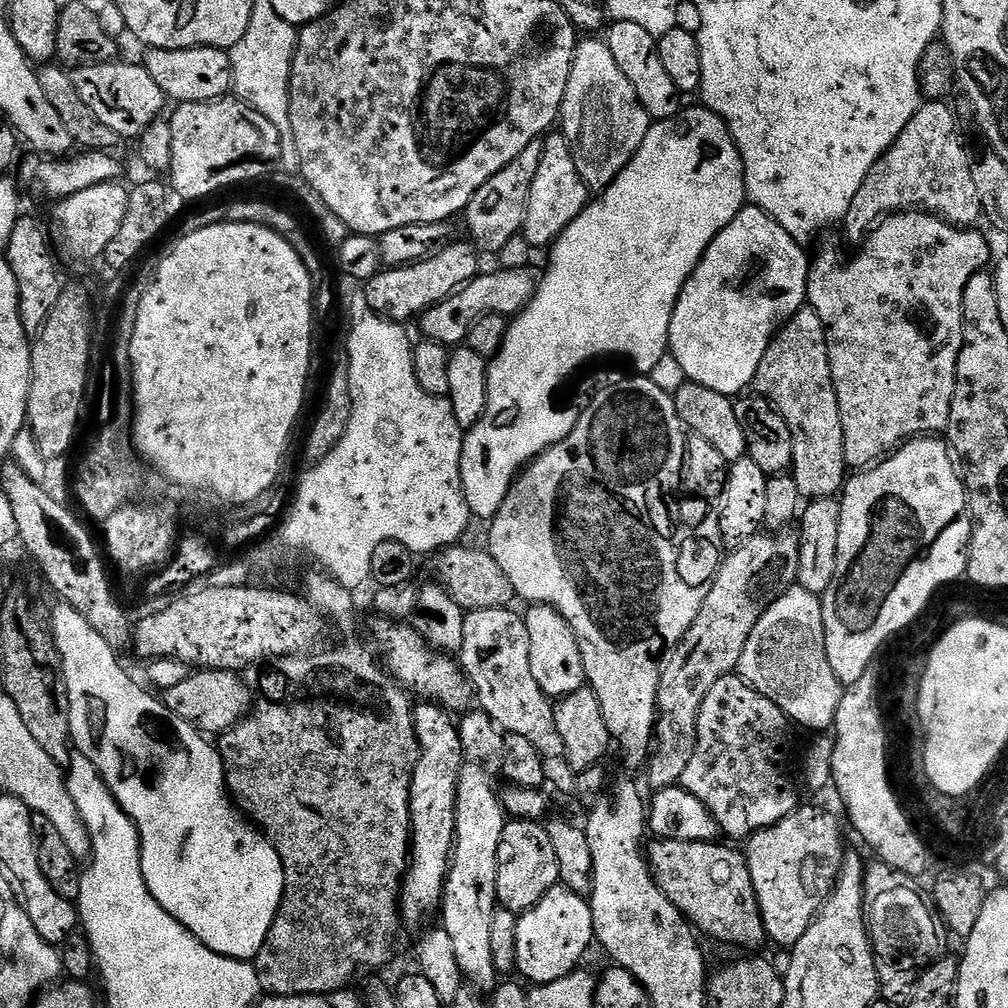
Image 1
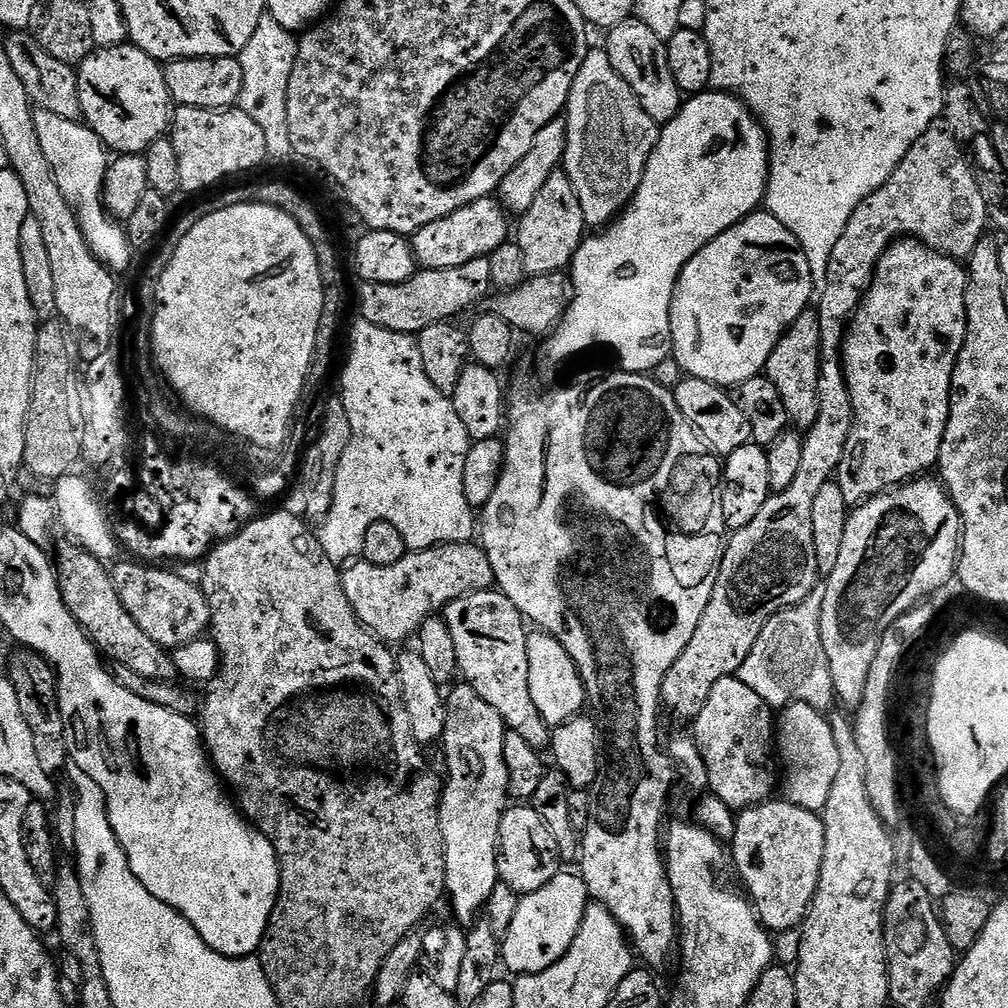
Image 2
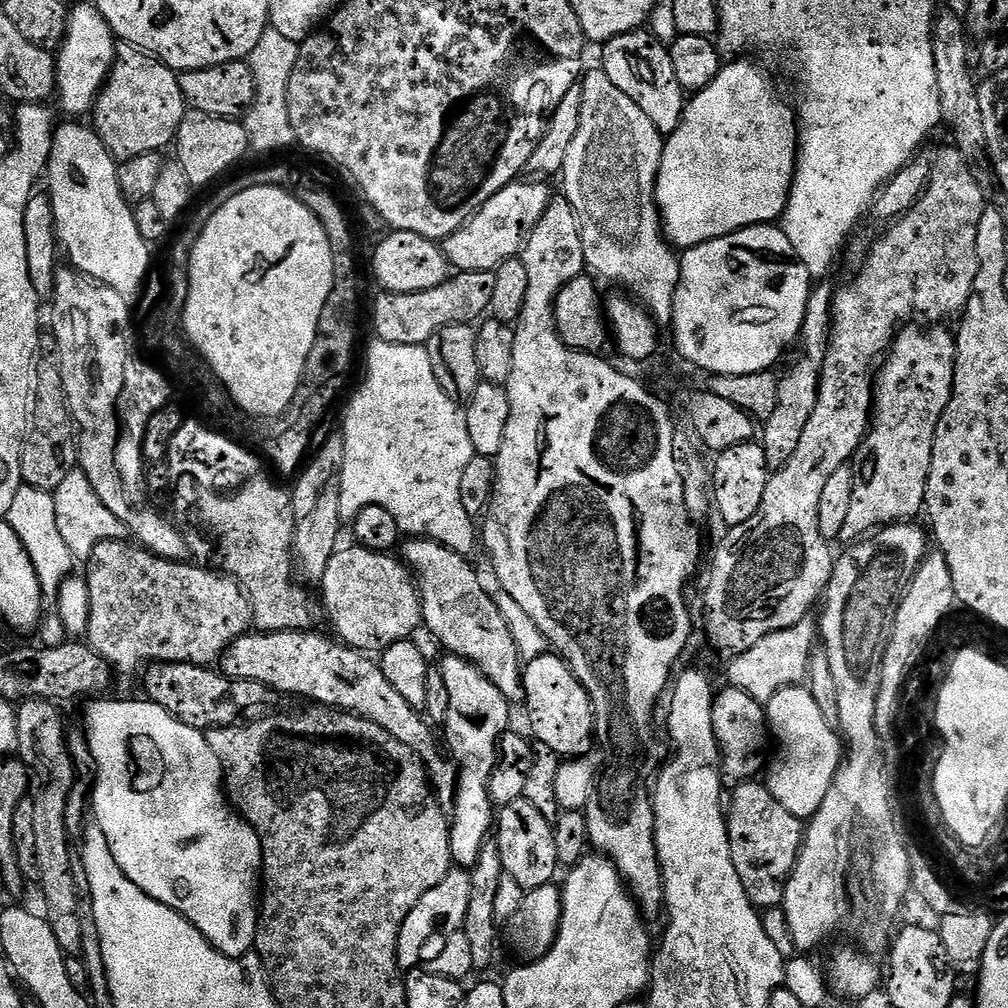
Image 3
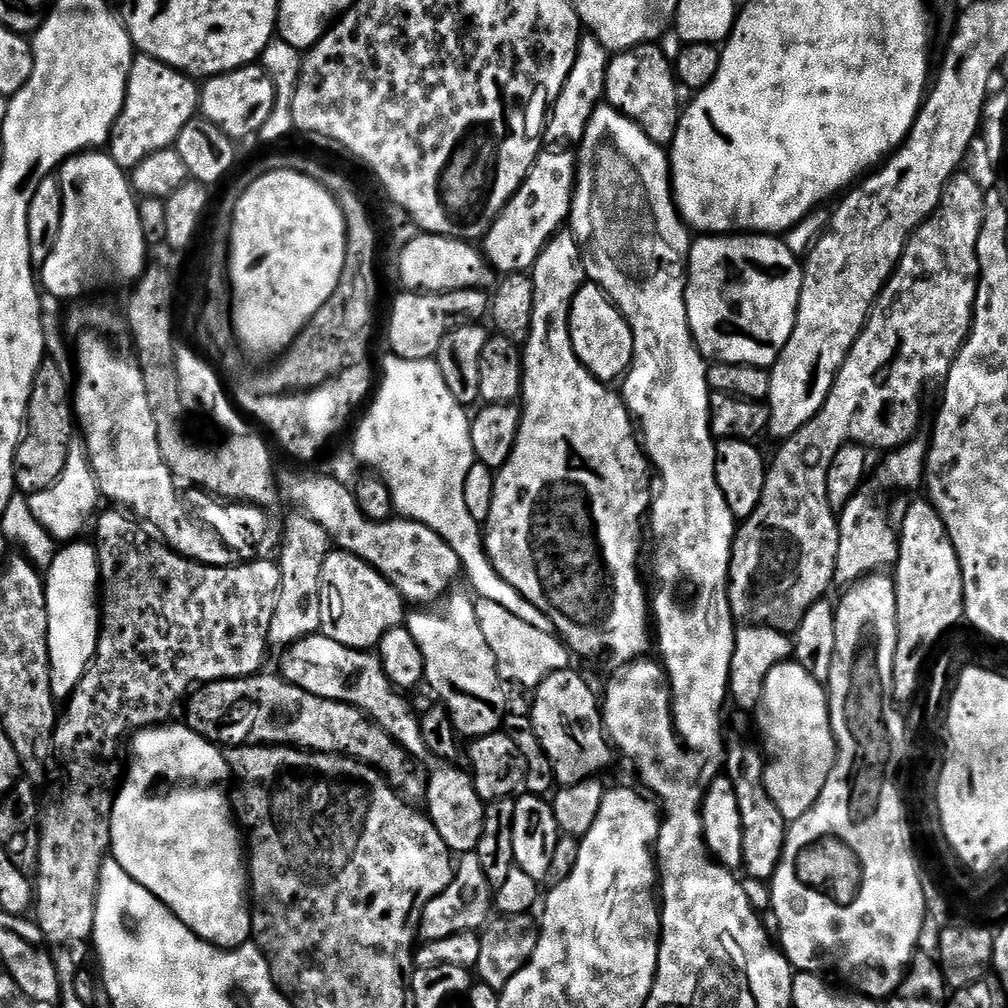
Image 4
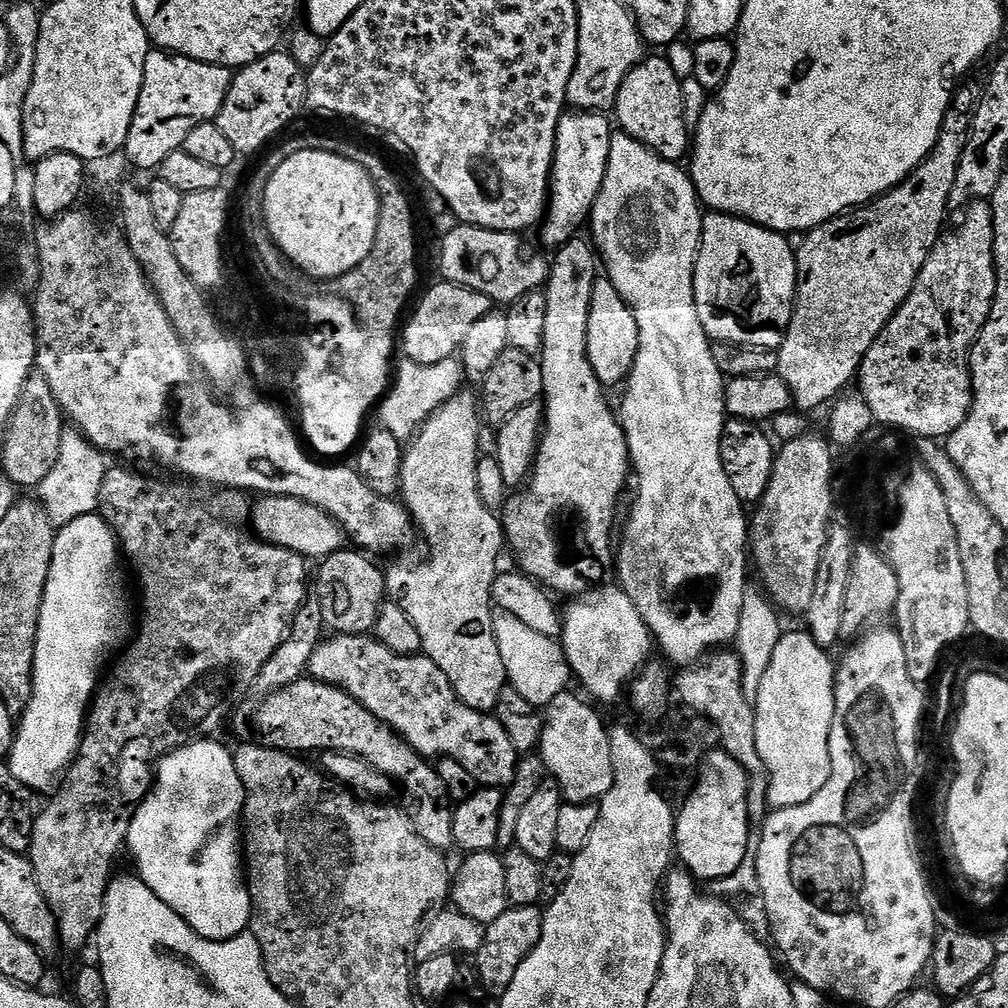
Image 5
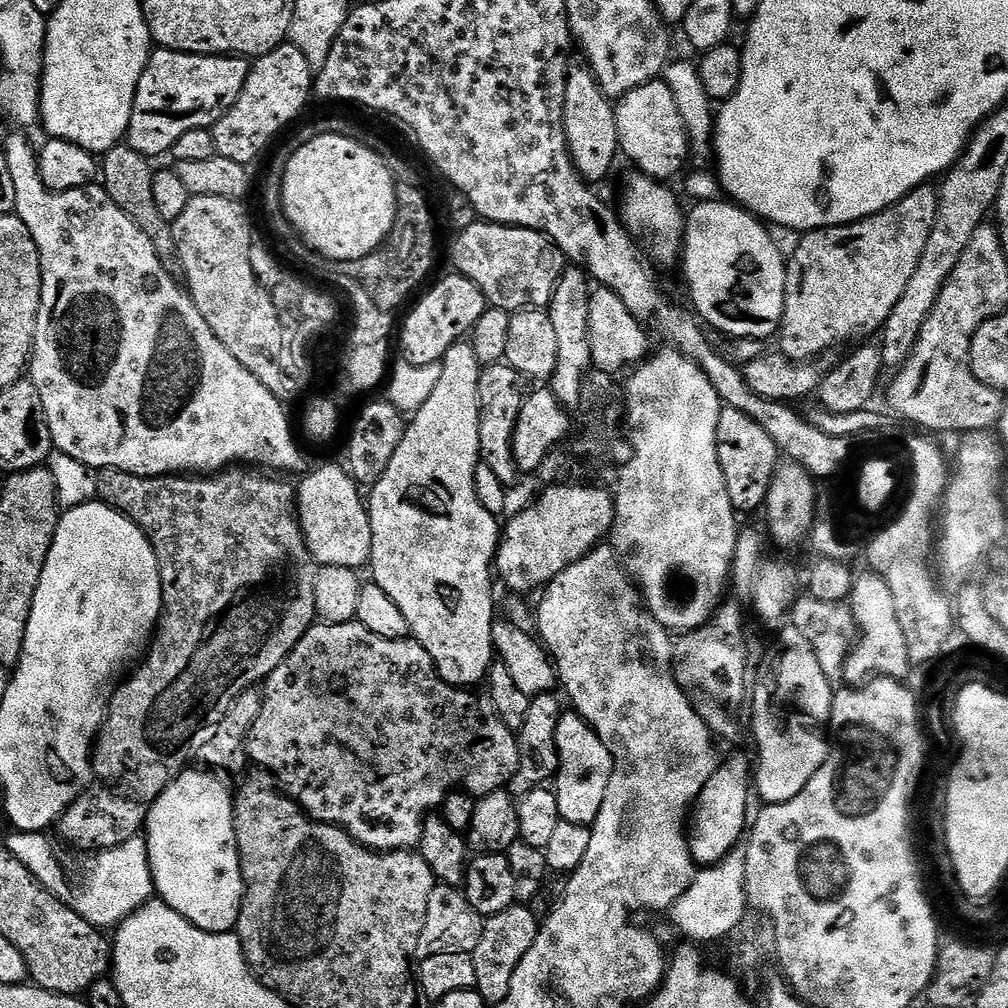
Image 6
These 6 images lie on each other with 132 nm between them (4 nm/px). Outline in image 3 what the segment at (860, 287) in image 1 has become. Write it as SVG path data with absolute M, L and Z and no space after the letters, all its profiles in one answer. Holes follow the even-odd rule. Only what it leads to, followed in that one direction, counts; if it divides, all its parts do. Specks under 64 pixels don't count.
M904 326L897 331L874 376L872 423L850 461L854 474L854 495L850 497L850 511L840 535L845 545L855 544L881 526L915 521L916 515L925 511L926 482L930 478L930 458L934 458L934 438L938 434L938 422L942 422L942 414L952 397L955 365L956 338L951 327Z

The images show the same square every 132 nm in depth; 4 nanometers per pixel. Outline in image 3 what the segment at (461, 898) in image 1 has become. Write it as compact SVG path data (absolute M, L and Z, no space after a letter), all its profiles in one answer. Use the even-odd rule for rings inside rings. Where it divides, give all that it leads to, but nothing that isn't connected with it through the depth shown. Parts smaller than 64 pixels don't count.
M448 654L445 657L439 665L450 695L450 707L444 721L444 742L451 759L458 767L457 793L450 824L450 850L453 865L471 870L478 862L482 846L490 838L491 828L492 831L494 828L496 810L489 798L489 779L496 765L500 738L511 725L512 706L476 665L462 656Z

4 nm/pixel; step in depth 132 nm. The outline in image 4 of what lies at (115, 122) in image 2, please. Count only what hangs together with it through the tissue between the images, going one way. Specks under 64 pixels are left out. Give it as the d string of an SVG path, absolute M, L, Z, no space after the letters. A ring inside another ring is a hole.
M137 55L132 61L132 73L128 75L128 97L124 109L112 127L110 154L114 162L125 170L131 170L150 154L175 145L178 134L197 115L200 106L200 88L193 77L177 72L169 64L153 60L151 56Z

